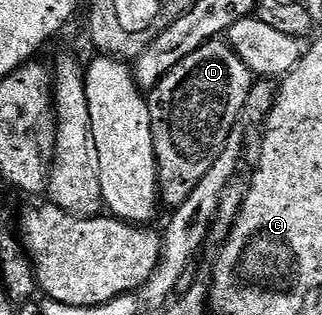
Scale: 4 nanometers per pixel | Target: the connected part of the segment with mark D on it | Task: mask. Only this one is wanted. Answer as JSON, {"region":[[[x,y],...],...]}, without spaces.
{"region":[[[218,37],[195,49],[191,57],[179,61],[179,65],[148,92],[157,158],[157,190],[166,208],[183,205],[183,201],[191,197],[191,189],[207,177],[207,169],[215,165],[215,157],[223,153],[227,137],[237,123],[254,82],[253,72],[239,61],[228,42]]]}

